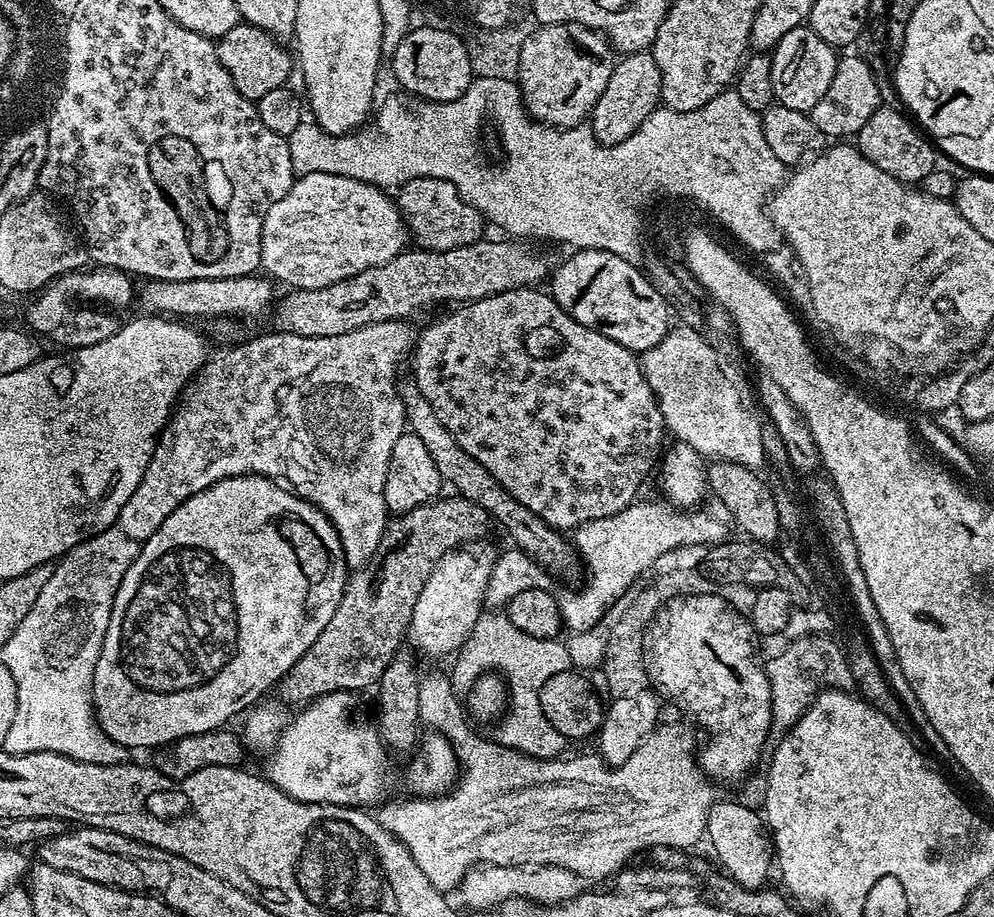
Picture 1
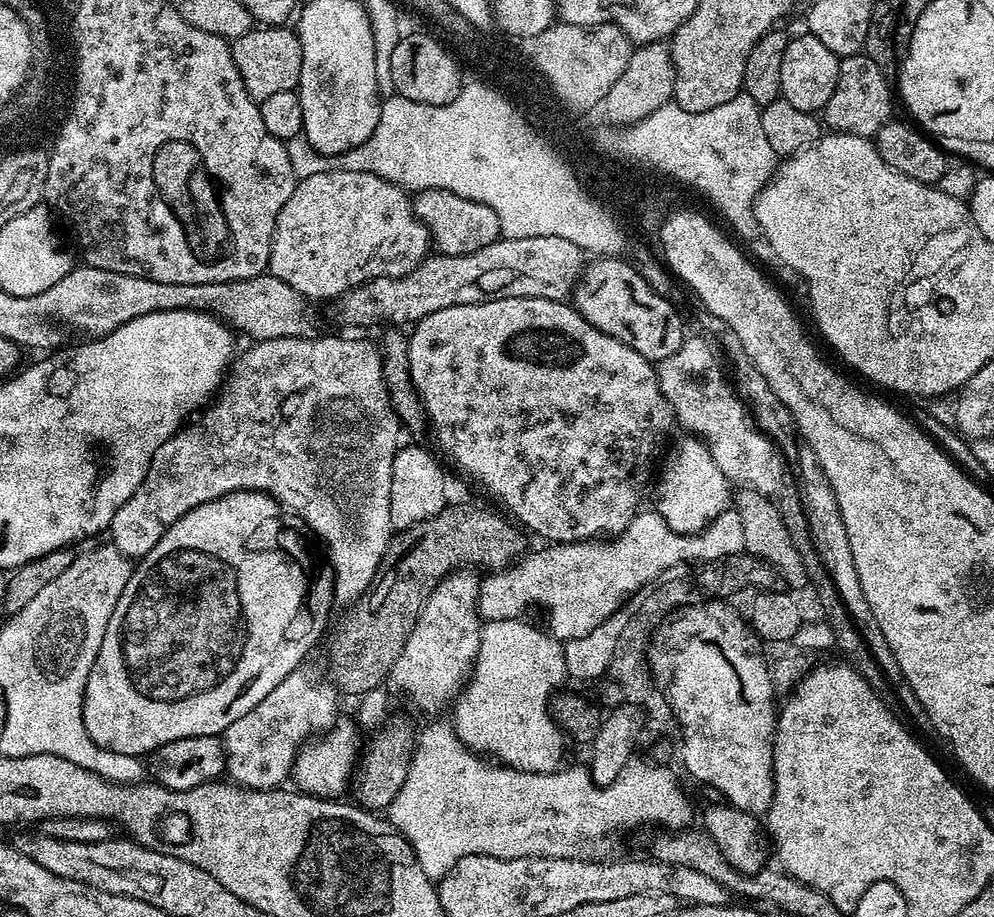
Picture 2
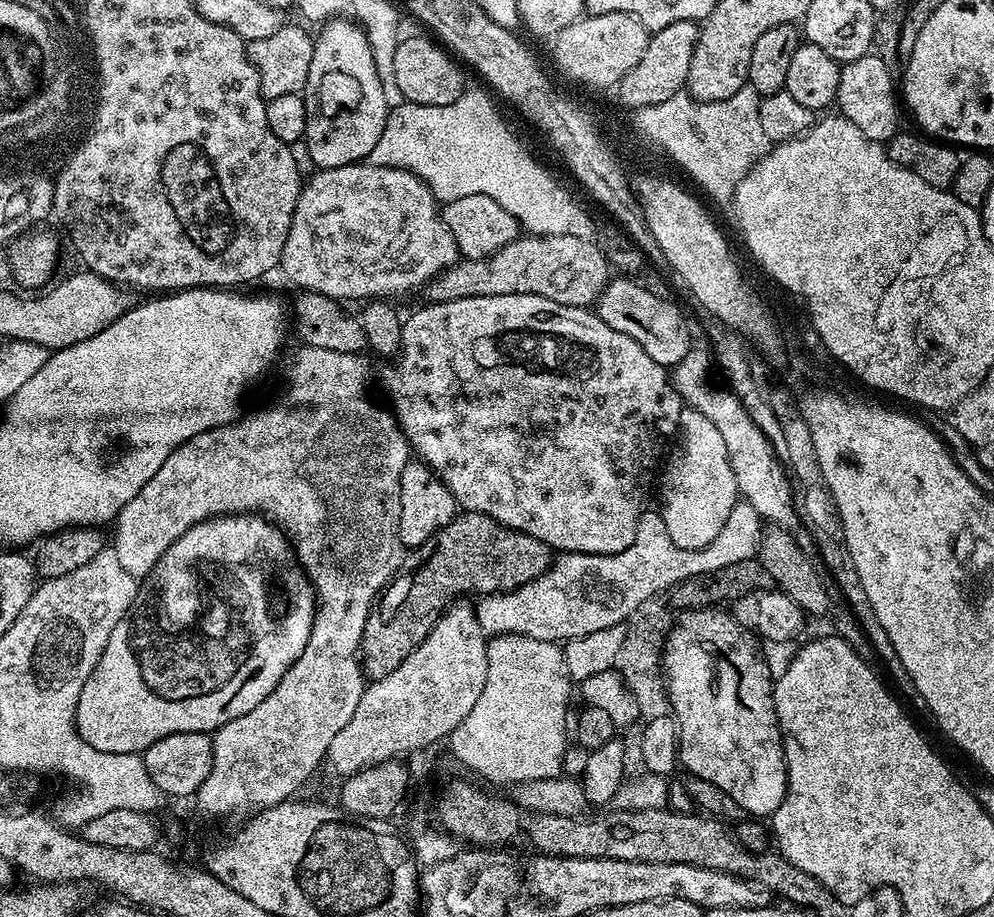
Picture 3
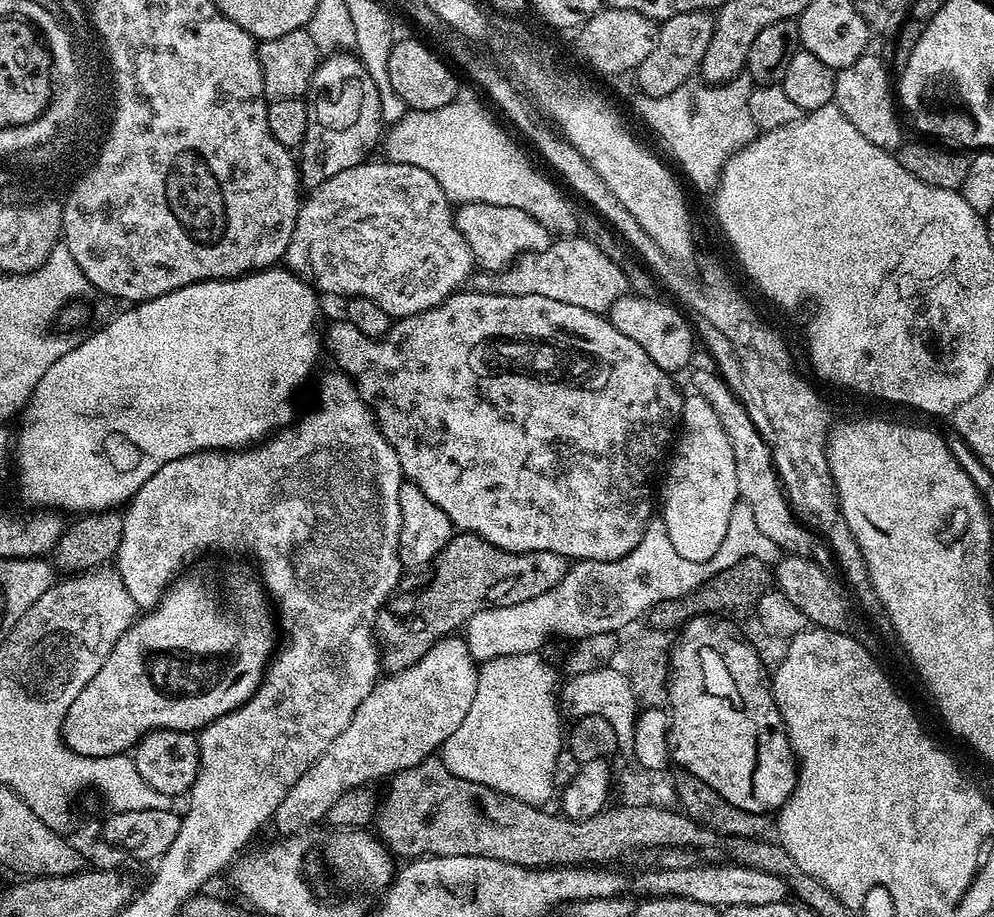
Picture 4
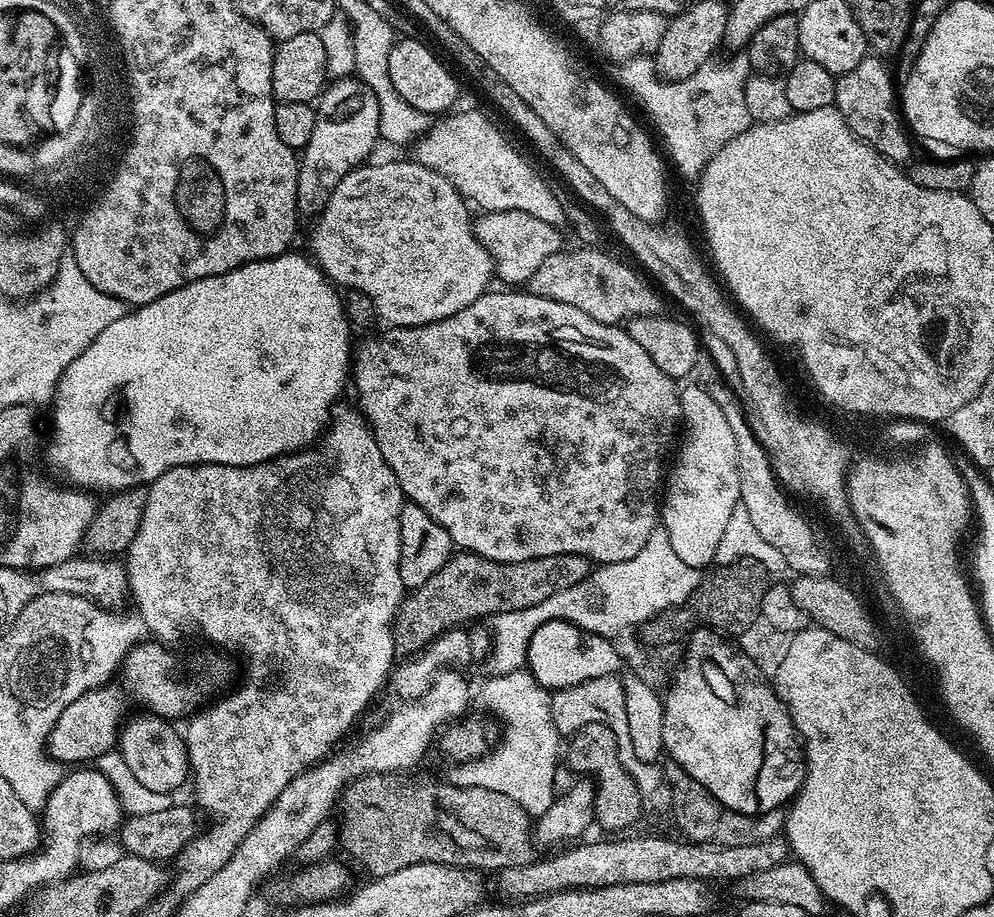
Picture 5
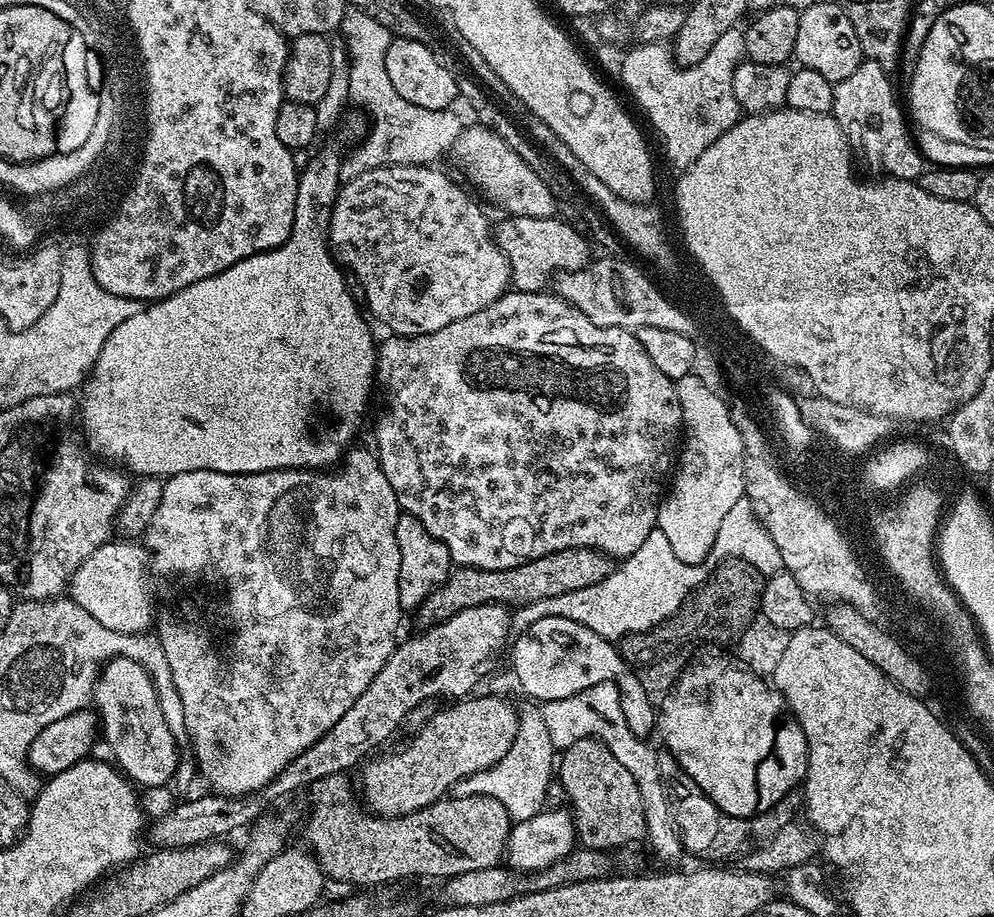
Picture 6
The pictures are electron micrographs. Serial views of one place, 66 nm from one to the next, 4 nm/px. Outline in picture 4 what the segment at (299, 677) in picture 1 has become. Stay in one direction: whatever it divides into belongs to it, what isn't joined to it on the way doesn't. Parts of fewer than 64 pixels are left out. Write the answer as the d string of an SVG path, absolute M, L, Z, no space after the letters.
M460 532L453 535L452 541L441 550L430 565L428 581L413 592L400 590L376 613L374 639L380 649L383 667L395 673L414 666L434 644L457 630L463 629L478 610L498 606L516 606L518 602L528 602L546 590L552 590L568 573L570 561L567 556L559 556L550 550L537 552L507 552L490 542L486 542L473 532Z

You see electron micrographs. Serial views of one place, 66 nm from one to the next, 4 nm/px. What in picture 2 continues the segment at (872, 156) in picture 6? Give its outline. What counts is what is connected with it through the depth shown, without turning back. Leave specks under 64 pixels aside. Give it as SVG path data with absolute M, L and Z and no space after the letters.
M863 54L854 56L845 56L840 61L840 69L838 70L838 86L834 90L834 94L830 94L830 102L826 102L826 106L822 109L822 117L829 125L827 126L833 132L849 132L855 136L875 137L876 131L882 125L893 119L892 112L892 96L894 100L894 92L888 89L890 83L889 77L882 74L882 70L878 70L875 62L870 62L870 58Z

